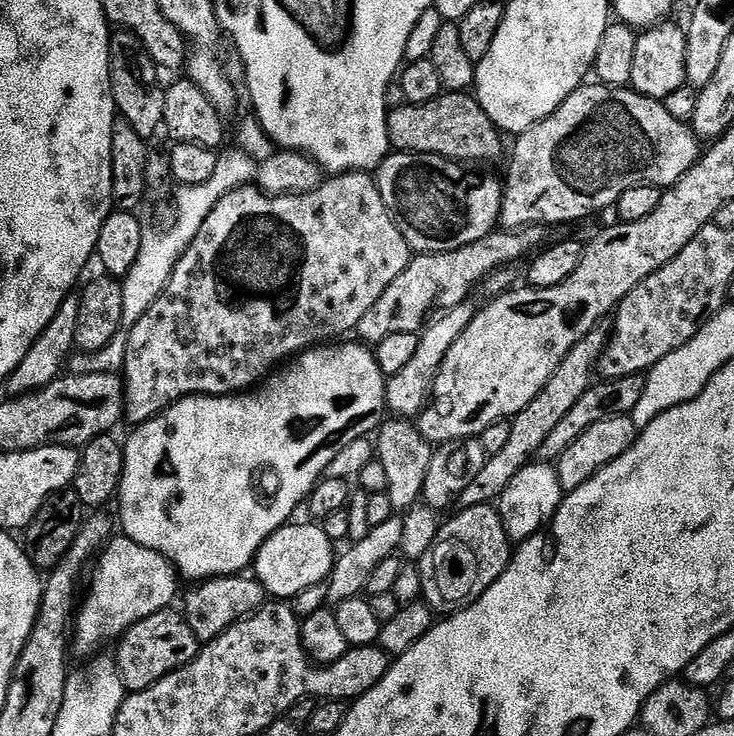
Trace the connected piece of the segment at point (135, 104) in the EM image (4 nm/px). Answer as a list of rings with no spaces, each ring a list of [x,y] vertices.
[[[127,30],[111,37],[110,40],[110,78],[112,79],[112,97],[116,103],[119,119],[130,122],[141,138],[147,141],[153,139],[152,135],[164,127],[166,102],[164,101],[165,89],[160,88],[156,81],[158,65],[150,58],[146,46],[134,33]]]

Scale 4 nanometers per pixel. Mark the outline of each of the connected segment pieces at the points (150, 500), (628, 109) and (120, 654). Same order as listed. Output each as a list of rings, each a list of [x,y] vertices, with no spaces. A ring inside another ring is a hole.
[[[332,342],[327,346],[313,346],[306,352],[299,353],[291,362],[285,363],[283,367],[279,369],[275,374],[269,375],[267,379],[263,381],[255,390],[245,391],[243,394],[233,394],[231,396],[187,396],[185,400],[180,400],[176,404],[172,404],[164,412],[158,413],[154,418],[150,418],[144,424],[137,424],[131,429],[132,433],[129,434],[128,440],[123,441],[124,445],[124,473],[122,474],[122,482],[120,483],[120,490],[118,493],[118,505],[120,504],[120,520],[118,516],[118,524],[122,527],[123,535],[128,536],[134,542],[138,542],[138,546],[146,546],[150,550],[154,550],[158,554],[162,554],[171,564],[176,568],[177,573],[181,577],[184,576],[188,582],[199,582],[201,580],[213,580],[215,576],[234,576],[243,573],[245,570],[253,567],[258,550],[273,536],[277,530],[284,527],[293,519],[292,516],[296,512],[296,507],[303,505],[311,496],[317,484],[321,480],[325,479],[325,472],[327,467],[334,461],[334,458],[338,457],[346,446],[350,445],[350,442],[355,442],[358,439],[365,439],[371,437],[373,433],[379,429],[380,425],[385,423],[386,420],[386,405],[388,402],[388,386],[386,383],[386,377],[382,369],[378,366],[376,361],[376,353],[371,347],[365,346],[363,343],[355,342],[356,344],[344,344],[348,342]]]
[[[585,82],[579,88],[575,88],[566,98],[566,102],[562,102],[562,106],[558,106],[558,110],[554,110],[552,116],[547,116],[541,124],[530,126],[524,132],[519,133],[515,140],[516,145],[513,148],[511,145],[510,148],[512,161],[508,164],[508,181],[505,179],[502,184],[504,197],[500,207],[499,227],[504,230],[531,228],[533,226],[553,226],[552,224],[572,224],[575,220],[584,220],[587,216],[602,211],[603,208],[611,209],[622,193],[639,184],[649,184],[655,188],[667,190],[673,184],[677,184],[694,167],[702,155],[702,144],[696,133],[692,131],[689,125],[678,122],[678,118],[671,116],[662,100],[646,98],[635,92],[630,86],[627,88],[607,88],[605,84],[599,82]]]
[[[165,610],[150,614],[150,618],[128,629],[115,645],[114,659],[125,689],[134,693],[146,690],[174,670],[186,667],[198,655],[201,647],[200,640],[194,630],[190,630],[186,618],[179,611]]]

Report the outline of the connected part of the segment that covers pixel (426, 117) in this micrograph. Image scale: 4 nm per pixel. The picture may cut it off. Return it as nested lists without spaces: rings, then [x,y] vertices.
[[[444,92],[436,100],[425,104],[401,103],[401,108],[393,107],[388,114],[388,143],[397,152],[417,152],[418,154],[434,154],[456,164],[471,166],[471,164],[492,164],[500,155],[505,155],[505,137],[496,123],[482,110],[475,95],[468,92]]]

